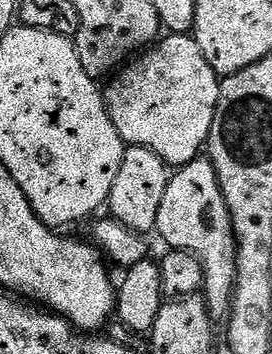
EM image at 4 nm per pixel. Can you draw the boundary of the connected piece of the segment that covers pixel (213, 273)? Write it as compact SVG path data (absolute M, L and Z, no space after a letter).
M195 159L171 175L165 198L161 201L161 210L157 212L155 231L168 243L168 248L187 251L201 261L205 298L211 318L215 321L226 320L231 314L231 301L235 297L235 230L223 187L210 159Z

